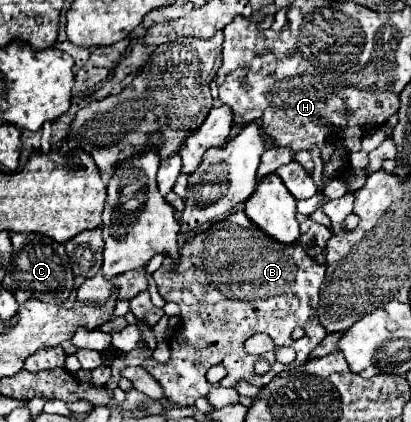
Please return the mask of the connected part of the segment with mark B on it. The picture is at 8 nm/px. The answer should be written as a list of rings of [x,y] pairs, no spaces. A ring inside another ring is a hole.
[[[235,210],[223,222],[213,224],[209,230],[197,234],[191,240],[185,240],[181,246],[181,252],[179,252],[177,268],[173,268],[173,262],[165,260],[163,266],[153,272],[153,280],[159,288],[159,294],[165,300],[173,300],[179,304],[181,322],[179,322],[179,330],[175,332],[175,338],[169,344],[171,360],[161,364],[155,358],[145,358],[141,366],[163,386],[167,400],[171,400],[177,406],[193,406],[197,398],[209,394],[209,384],[205,380],[205,372],[215,364],[221,364],[227,370],[227,376],[219,382],[219,386],[235,388],[241,380],[245,380],[257,388],[263,388],[265,384],[269,384],[273,380],[273,376],[287,370],[287,366],[283,366],[275,360],[275,352],[267,352],[261,358],[271,366],[271,370],[263,376],[257,376],[255,374],[255,356],[245,352],[243,342],[249,336],[253,336],[255,332],[265,332],[271,336],[271,340],[275,342],[277,348],[291,346],[297,352],[299,358],[293,362],[293,366],[305,364],[309,360],[309,354],[327,336],[327,332],[321,326],[319,316],[317,316],[319,288],[323,284],[325,272],[327,272],[327,266],[319,264],[315,258],[311,258],[303,250],[301,242],[295,242],[289,246],[275,242],[273,238],[267,238],[265,232],[261,232],[245,216],[243,210]],[[297,326],[301,326],[305,330],[305,336],[299,340],[295,340],[291,336]]]

